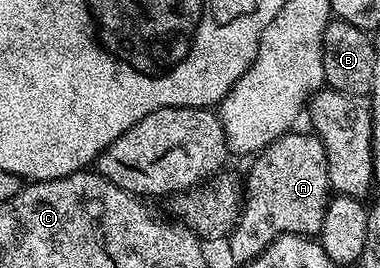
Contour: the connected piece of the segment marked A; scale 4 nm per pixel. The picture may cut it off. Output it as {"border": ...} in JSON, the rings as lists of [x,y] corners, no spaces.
{"border":[[[291,131],[283,134],[269,146],[270,158],[266,161],[266,209],[274,220],[274,233],[301,233],[303,235],[318,235],[322,232],[324,211],[330,202],[332,190],[328,179],[328,159],[324,151],[324,143],[313,132],[297,133]]]}

